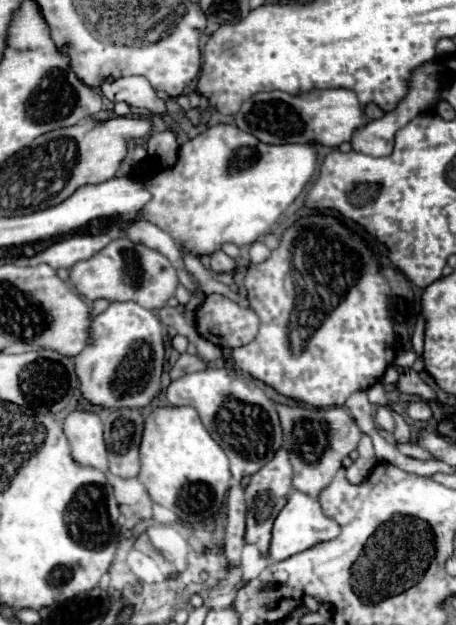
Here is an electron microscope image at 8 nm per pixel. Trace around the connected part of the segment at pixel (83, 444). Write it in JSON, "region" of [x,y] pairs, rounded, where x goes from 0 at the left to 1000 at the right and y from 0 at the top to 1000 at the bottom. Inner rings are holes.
{"region":[[[162,654],[140,667],[140,696],[149,699],[154,722],[167,741],[237,754],[232,712],[228,712],[228,680],[224,670],[202,658]]]}

